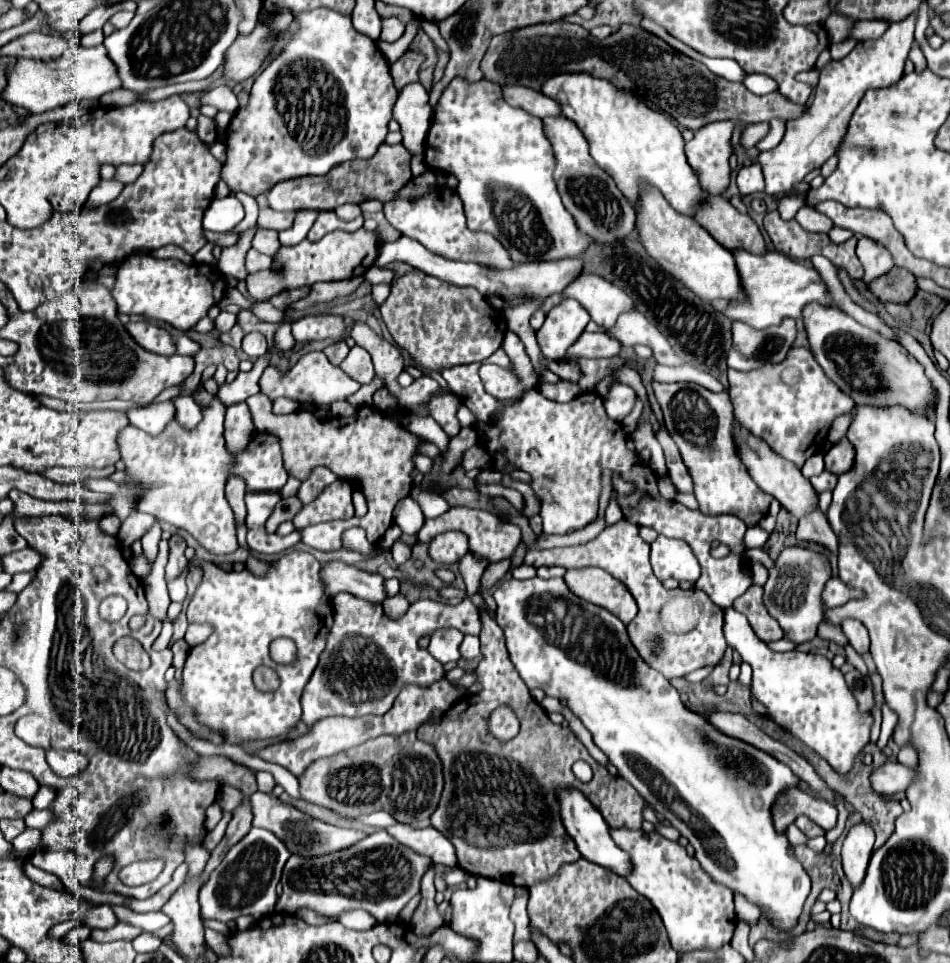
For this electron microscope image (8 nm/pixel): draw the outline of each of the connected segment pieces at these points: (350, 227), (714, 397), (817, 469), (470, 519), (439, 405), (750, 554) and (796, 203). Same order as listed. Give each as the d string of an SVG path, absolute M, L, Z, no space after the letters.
M320 212L320 214L318 214L318 220L314 222L314 226L310 228L310 232L308 232L306 238L308 238L310 242L316 242L316 240L320 240L324 234L328 234L328 232L332 232L332 230L356 232L358 228L362 228L362 222L364 222L362 216L356 218L356 220L352 220L352 222L342 222L334 212Z
M654 382L652 386L664 412L664 424L694 480L694 496L700 510L704 514L734 514L744 520L746 526L756 526L760 518L768 514L772 496L756 486L738 458L736 444L730 436L734 418L730 396L726 392L714 394L702 386L688 382Z
M816 454L816 456L808 458L808 460L806 460L806 464L802 466L802 474L804 474L806 478L812 478L812 476L816 476L816 474L821 474L822 470L824 470L822 454Z
M452 506L448 512L444 512L438 518L426 520L424 526L418 532L418 540L422 544L428 544L432 536L448 532L448 530L460 530L464 534L468 534L470 538L470 550L474 554L480 554L482 558L488 558L490 562L498 562L498 560L506 560L512 558L514 550L518 548L522 536L520 536L520 528L516 524L504 524L496 518L496 514L486 512L486 510L478 510L478 508L466 508L466 506Z
M440 388L430 398L430 402L426 404L426 410L442 426L442 430L448 436L456 436L460 432L460 424L458 424L458 418L456 418L456 412L458 412L460 406L462 406L462 400L456 398L456 394Z
M760 548L748 549L742 554L742 559L744 562L750 562L750 565L754 563L760 562L767 569L772 568L774 566L774 561L769 557L767 552Z
M790 194L778 200L778 212L784 220L792 220L802 206L806 206L806 198L802 194Z

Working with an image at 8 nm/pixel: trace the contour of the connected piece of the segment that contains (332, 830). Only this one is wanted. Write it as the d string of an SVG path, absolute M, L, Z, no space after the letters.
M256 792L252 796L252 810L254 810L252 826L270 830L276 838L280 838L286 844L288 850L292 850L292 854L300 854L300 856L322 856L322 854L330 854L330 852L340 852L340 850L350 848L368 836L362 830L338 828L338 826L326 824L322 820L316 820L316 818L296 810L294 806L284 804L282 800L272 798L270 794L262 794L262 792Z

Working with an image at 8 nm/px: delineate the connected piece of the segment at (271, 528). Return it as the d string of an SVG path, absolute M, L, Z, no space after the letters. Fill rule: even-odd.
M292 496L292 498L282 498L276 506L276 510L272 512L272 516L268 518L265 524L266 531L268 533L275 533L276 528L284 522L284 520L292 520L302 508L302 502L298 500L298 496Z

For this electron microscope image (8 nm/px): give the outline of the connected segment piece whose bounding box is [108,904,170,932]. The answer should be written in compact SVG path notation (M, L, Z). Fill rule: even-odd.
M108 904L108 906L114 910L114 914L116 914L118 920L130 922L130 924L142 928L144 932L160 930L160 928L164 928L164 926L170 922L170 918L168 918L162 910L148 912L148 914L136 914L136 912L128 912L128 910L124 910L124 906L114 906L114 904Z

